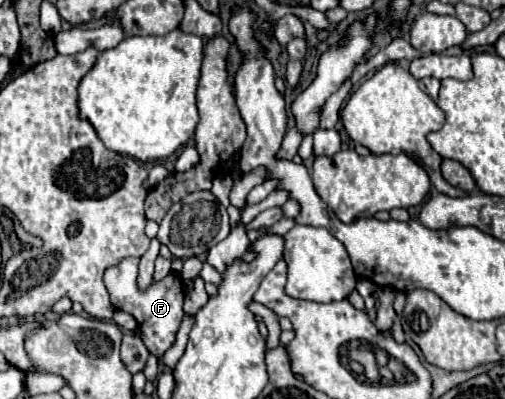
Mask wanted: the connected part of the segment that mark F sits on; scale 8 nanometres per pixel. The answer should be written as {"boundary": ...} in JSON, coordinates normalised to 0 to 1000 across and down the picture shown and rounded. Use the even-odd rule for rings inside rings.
{"boundary":[[[251,644],[240,659],[212,669],[204,684],[204,704],[216,729],[224,769],[240,774],[248,784],[259,784],[271,799],[283,860],[291,865],[291,875],[299,885],[319,895],[347,860],[347,840],[350,840],[358,799],[362,799],[362,744],[366,744],[362,704],[350,689],[331,689],[323,704],[303,709],[291,724],[275,724],[271,664],[275,664],[271,644]]]}

